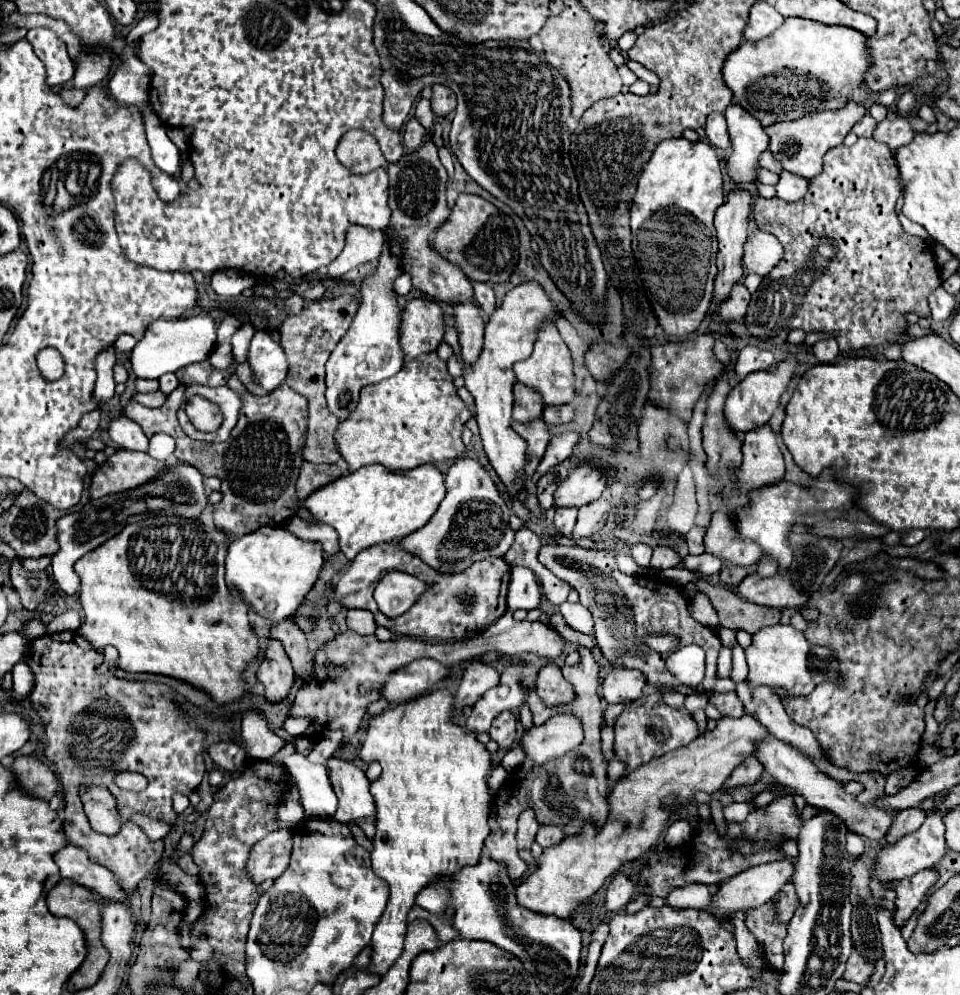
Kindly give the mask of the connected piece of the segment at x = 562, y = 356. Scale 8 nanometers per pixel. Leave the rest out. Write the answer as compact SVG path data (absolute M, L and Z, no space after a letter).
M548 322L540 324L532 356L524 362L516 362L514 372L522 384L536 388L542 394L544 404L564 404L574 398L574 374L572 374L570 350L566 348L564 340L560 338L556 326L552 326Z

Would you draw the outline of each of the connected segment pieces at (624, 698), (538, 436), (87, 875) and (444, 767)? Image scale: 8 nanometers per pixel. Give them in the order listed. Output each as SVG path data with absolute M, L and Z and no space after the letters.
M614 666L602 680L600 696L608 704L632 702L642 696L644 686L646 686L646 680L640 670L628 670L622 666Z
M534 420L534 422L528 422L528 424L522 424L522 422L512 422L512 428L528 442L528 464L526 464L526 500L524 504L540 518L542 512L540 512L540 506L538 506L538 500L534 496L534 482L532 482L532 476L546 452L546 446L550 442L550 434L548 434L548 426L544 420Z
M68 844L54 856L54 862L58 864L62 878L74 880L76 884L94 890L102 898L110 898L114 902L124 902L128 898L116 876L98 862L90 862L82 848Z
M438 690L438 692L432 692L432 694L428 694L428 696L418 698L418 700L414 700L414 702L398 704L396 708L390 708L390 710L386 710L384 714L372 718L370 728L368 728L366 744L364 744L364 748L360 750L360 760L362 760L362 762L370 764L372 760L378 760L380 766L382 766L380 778L374 780L372 786L370 786L370 794L372 794L374 804L376 804L376 834L374 834L374 838L372 838L372 846L374 846L374 850L372 850L372 868L374 868L374 872L376 872L380 878L384 878L384 880L388 882L388 888L390 888L388 906L386 906L384 914L380 916L380 920L378 920L378 924L376 924L376 930L374 930L374 934L372 934L372 956L370 956L370 964L368 964L368 972L372 972L372 974L384 976L384 974L388 972L388 968L390 968L390 962L394 962L394 960L400 956L400 952L402 952L402 940L404 940L404 930L406 930L406 916L408 916L410 908L412 908L414 902L416 902L416 894L418 894L422 888L426 888L426 886L430 886L432 882L436 882L436 878L440 878L440 876L442 876L442 878L450 878L450 876L454 876L460 868L478 864L480 850L482 850L482 846L484 846L486 836L490 834L490 826L488 826L490 788L488 788L488 784L486 784L488 772L490 772L490 766L492 766L492 764L490 764L490 752L484 748L484 744L480 744L480 742L476 740L476 736L466 734L466 732L464 732L464 726L452 724L450 716L452 716L452 694L450 694L448 690Z

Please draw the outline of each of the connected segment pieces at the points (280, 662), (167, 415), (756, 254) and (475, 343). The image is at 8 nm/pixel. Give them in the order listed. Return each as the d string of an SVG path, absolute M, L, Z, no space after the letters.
M274 640L268 642L266 658L262 660L256 678L264 686L264 698L268 702L284 700L294 684L292 664L288 664L288 656L280 652L280 644L276 644Z
M234 374L228 380L230 388L236 388L244 396L244 406L240 410L240 420L232 430L232 436L222 444L196 442L188 438L178 420L176 412L182 406L184 386L180 384L172 394L168 394L164 406L146 408L132 400L126 406L126 416L140 424L144 434L150 438L156 432L170 434L176 440L174 456L180 462L186 462L198 468L204 476L218 476L222 480L222 500L212 506L216 528L228 528L228 542L260 526L282 526L288 518L298 512L296 498L296 480L300 474L300 466L304 462L302 448L306 442L308 430L308 402L302 394L292 390L288 384L280 384L270 396L254 396L246 390L246 386Z
M762 230L748 236L744 244L744 258L742 258L744 268L748 272L766 276L778 264L780 258L782 258L782 244L778 242L776 236Z
M462 300L460 304L452 306L452 316L454 316L454 328L458 330L460 346L462 346L462 360L466 364L472 364L476 356L480 356L486 322L480 314L478 304L472 300Z

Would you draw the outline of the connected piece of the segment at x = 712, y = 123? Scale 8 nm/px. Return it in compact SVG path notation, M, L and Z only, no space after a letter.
M712 112L712 114L706 118L704 130L706 130L708 142L710 142L714 148L720 148L720 150L728 150L728 148L730 148L730 136L728 136L728 128L726 128L726 118L724 118L724 114Z

